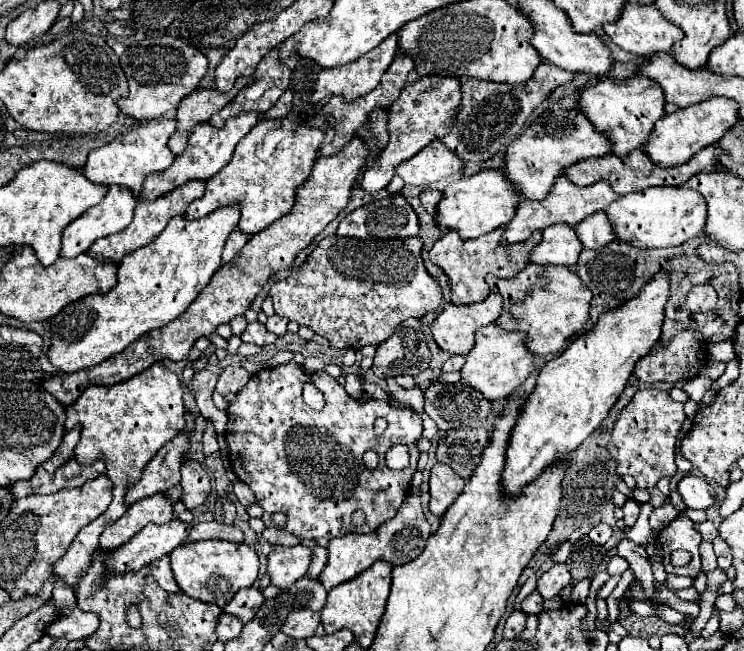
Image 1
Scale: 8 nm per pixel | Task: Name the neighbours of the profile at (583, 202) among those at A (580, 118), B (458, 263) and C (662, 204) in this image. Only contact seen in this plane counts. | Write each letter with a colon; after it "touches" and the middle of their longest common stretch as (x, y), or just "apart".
A: touches (547, 194)
B: touches (511, 243)
C: touches (610, 203)

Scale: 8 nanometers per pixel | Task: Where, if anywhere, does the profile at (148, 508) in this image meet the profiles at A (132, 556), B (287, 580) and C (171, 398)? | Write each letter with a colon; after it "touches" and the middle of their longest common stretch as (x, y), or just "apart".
A: touches (139, 531)
B: apart
C: touches (109, 525)

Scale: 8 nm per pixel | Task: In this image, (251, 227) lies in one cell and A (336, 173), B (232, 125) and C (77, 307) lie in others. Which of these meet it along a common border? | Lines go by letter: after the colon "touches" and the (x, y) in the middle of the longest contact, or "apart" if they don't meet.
A: touches (293, 200)
B: touches (233, 151)
C: touches (216, 209)

